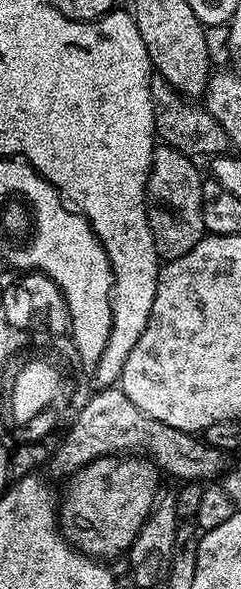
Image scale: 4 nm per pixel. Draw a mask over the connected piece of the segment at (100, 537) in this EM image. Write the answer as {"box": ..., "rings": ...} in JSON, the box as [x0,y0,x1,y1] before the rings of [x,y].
{"box":[59,454,159,558],"rings":[[[141,454],[100,456],[97,460],[92,460],[68,477],[65,497],[62,495],[59,500],[60,531],[74,548],[94,558],[128,553],[158,498],[157,476],[159,477],[159,469],[156,463]]]}

